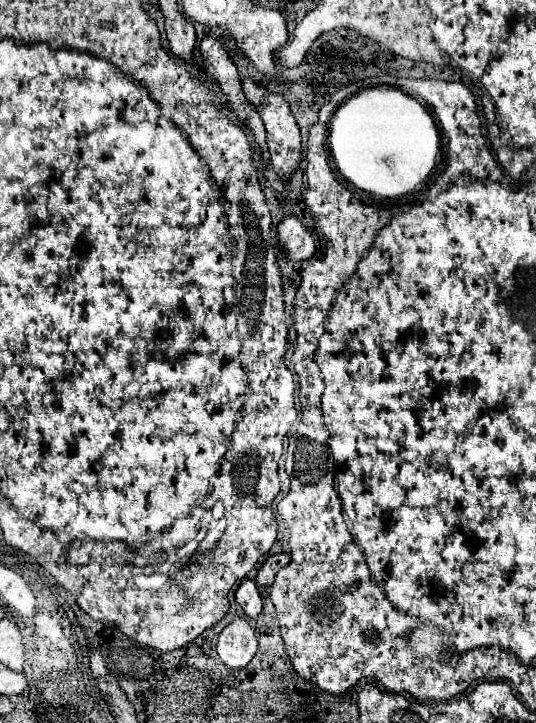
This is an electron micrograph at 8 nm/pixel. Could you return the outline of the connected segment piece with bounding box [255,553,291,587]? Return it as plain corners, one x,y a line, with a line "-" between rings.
287,553
269,555
267,561
261,565
255,581
257,581
259,585
263,585
263,587
269,587
269,585
273,583
273,579
275,579
275,573
277,573
281,567
285,567
289,561
291,561
291,557
289,557

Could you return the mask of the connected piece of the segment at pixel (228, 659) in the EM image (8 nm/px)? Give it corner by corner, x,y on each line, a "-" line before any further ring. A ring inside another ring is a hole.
237,617
219,633
217,653
229,669
243,669
257,653
257,637
253,627
245,619

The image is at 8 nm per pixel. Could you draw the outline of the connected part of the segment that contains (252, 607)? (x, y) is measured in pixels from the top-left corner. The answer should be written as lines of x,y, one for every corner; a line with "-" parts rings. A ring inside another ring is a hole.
245,579
245,581
239,585
239,589
235,591
235,601
241,605
243,613
245,613
247,617
251,617
251,619
255,619
255,617
261,613
261,609
263,609
263,601
261,601
261,597
259,597
257,585
255,585
255,581
251,581
251,579

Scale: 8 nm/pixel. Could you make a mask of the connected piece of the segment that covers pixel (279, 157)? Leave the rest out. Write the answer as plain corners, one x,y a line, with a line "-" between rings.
251,79
243,81
243,91
245,91
245,97
249,99
249,103
259,113
259,117
261,117
265,129
267,129
267,145
269,145
271,165
273,165
275,173
283,181
289,181
289,177
297,171
299,161
301,161
301,135
299,135
299,127
295,123
295,117
293,117
293,113
289,109
289,103
281,95
269,93
267,89
263,89
257,83
253,83

